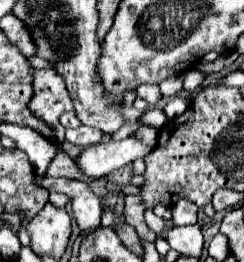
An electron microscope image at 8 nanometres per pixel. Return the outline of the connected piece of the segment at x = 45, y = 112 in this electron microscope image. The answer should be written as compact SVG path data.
M35 70L33 74L35 94L29 102L29 110L45 120L59 142L65 140L65 128L59 124L59 116L67 110L73 110L73 100L65 88L63 78L55 70Z

